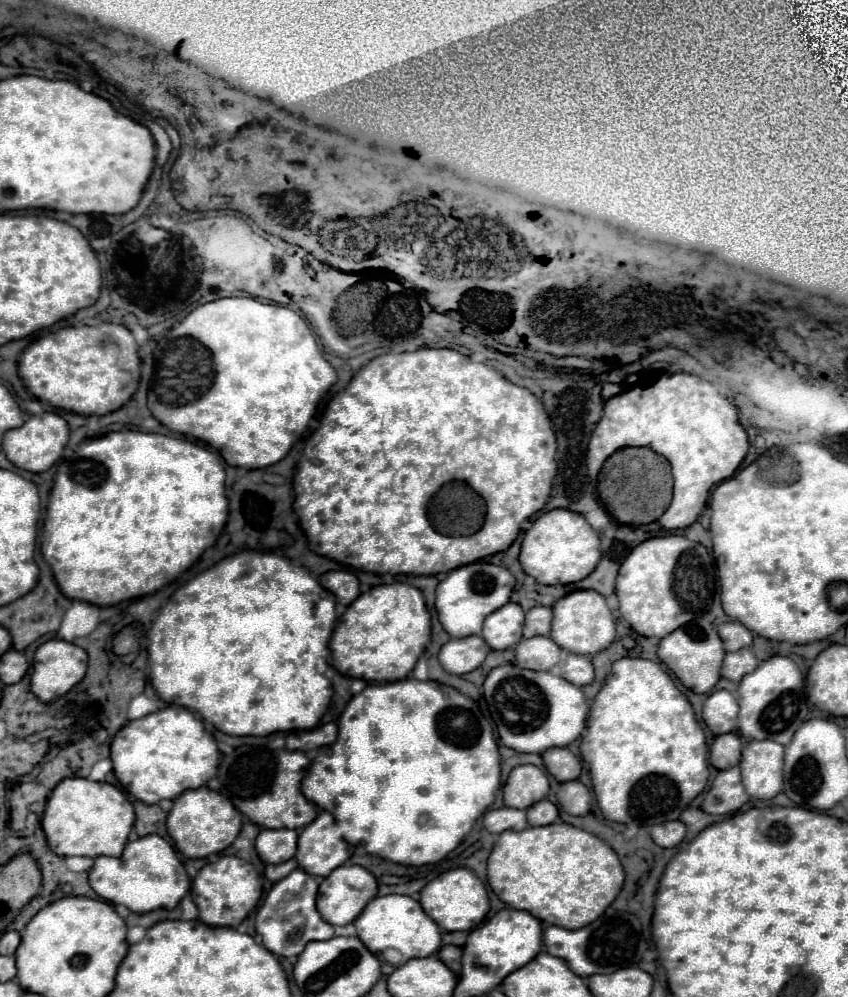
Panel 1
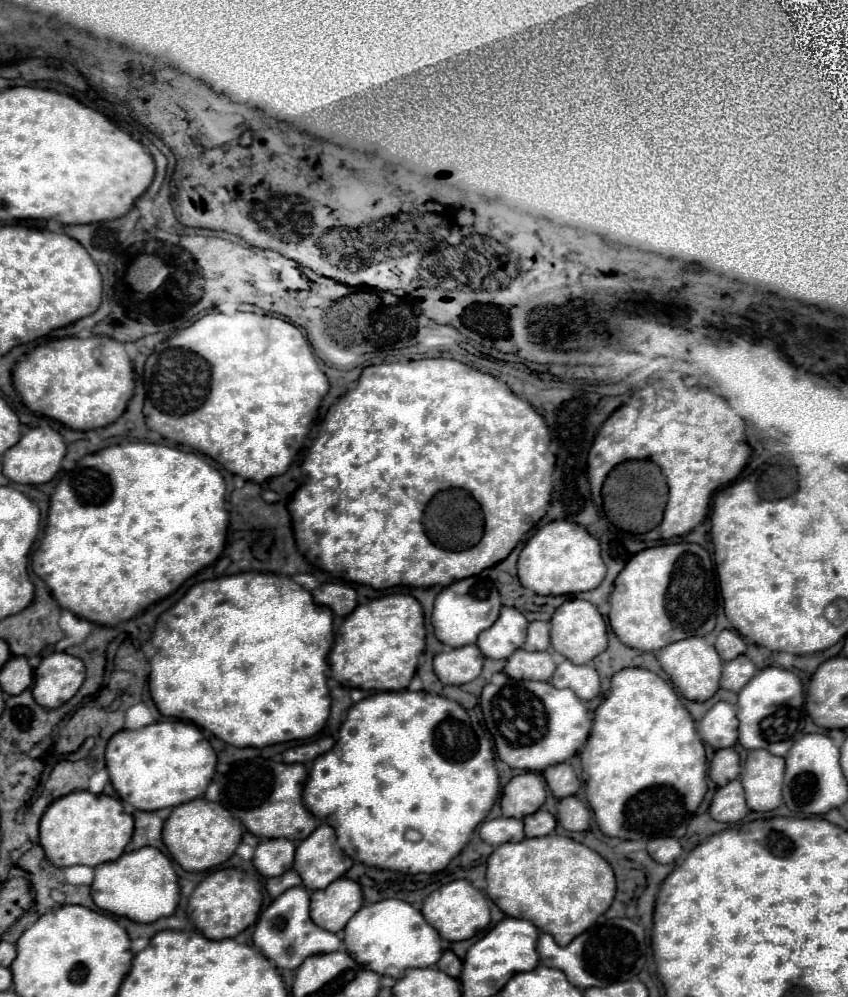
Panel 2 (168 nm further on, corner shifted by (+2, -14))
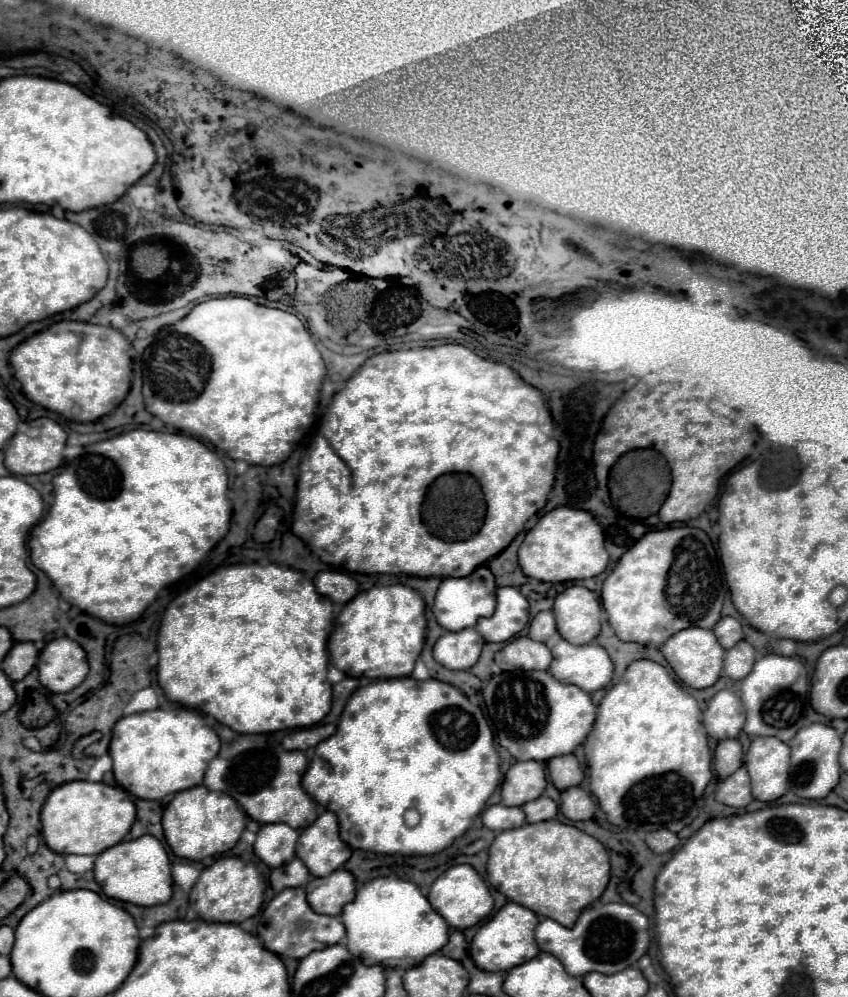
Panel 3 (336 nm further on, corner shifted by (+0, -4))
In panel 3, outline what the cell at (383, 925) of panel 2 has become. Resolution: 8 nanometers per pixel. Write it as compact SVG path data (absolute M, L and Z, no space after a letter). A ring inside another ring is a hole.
M397 874L365 882L357 890L353 902L343 906L341 920L347 930L349 952L369 966L385 964L387 960L409 960L411 964L419 964L427 956L439 952L449 938L447 922L431 908L419 886L401 880Z

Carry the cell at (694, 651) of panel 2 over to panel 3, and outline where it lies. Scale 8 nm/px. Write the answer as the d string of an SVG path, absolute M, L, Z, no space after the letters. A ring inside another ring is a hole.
M685 628L685 630L677 632L675 636L671 636L661 646L661 654L665 656L665 660L669 662L669 666L673 668L673 672L687 686L691 686L691 688L709 688L721 676L725 648L715 640L713 630L705 630L705 628Z

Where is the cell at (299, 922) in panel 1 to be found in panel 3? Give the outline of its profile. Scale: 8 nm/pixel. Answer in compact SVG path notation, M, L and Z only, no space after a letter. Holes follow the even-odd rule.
M287 888L279 892L263 910L259 922L259 938L267 950L283 958L301 960L309 952L339 944L345 938L345 932L343 932L343 922L337 916L323 916L313 912L313 908L305 900L303 888Z

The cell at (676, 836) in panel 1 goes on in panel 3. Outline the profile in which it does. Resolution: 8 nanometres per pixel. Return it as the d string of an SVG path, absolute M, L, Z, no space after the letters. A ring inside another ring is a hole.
M665 828L655 830L655 832L649 832L649 834L645 836L645 842L647 842L647 846L649 846L655 854L665 854L665 852L669 852L669 850L673 850L673 848L679 846L677 834L669 832L669 830L665 830Z

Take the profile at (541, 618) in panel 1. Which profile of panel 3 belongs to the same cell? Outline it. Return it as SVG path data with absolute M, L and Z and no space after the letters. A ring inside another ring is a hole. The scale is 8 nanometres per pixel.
M539 612L529 626L529 638L537 642L547 642L553 634L557 632L555 628L555 616L553 612Z

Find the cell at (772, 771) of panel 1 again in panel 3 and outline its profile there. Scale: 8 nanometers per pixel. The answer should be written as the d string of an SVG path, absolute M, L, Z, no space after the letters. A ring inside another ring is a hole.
M775 736L753 738L745 754L745 768L751 776L753 796L763 802L777 800L787 792L789 746Z

